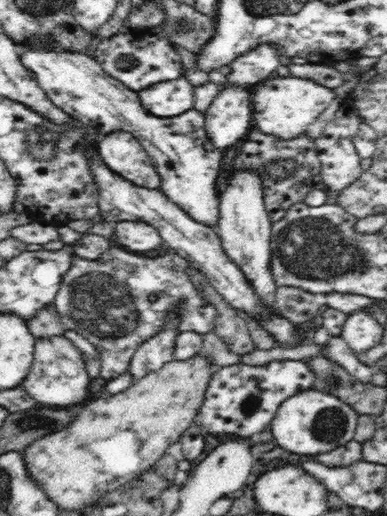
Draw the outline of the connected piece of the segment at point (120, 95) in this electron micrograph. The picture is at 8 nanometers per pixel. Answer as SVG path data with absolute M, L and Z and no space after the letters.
M39 36L39 43L45 43L47 46L39 48L39 50L38 46L35 46L35 48L23 46L25 50L20 55L20 59L23 66L35 74L36 82L41 90L51 99L51 102L71 115L79 123L95 127L95 129L105 134L115 132L115 130L123 130L123 132L132 134L143 146L147 155L151 157L154 169L159 173L159 177L161 177L159 190L163 191L171 202L187 211L187 214L194 221L214 228L219 218L220 203L220 195L215 182L219 176L219 168L221 168L221 158L223 158L224 151L218 150L209 141L207 131L205 131L205 117L193 108L187 110L186 113L178 114L174 117L155 118L155 116L147 114L143 110L143 106L139 106L137 94L127 90L119 80L106 74L94 57L81 52L58 50L56 46L50 46L54 44L54 39L50 38L50 36Z

